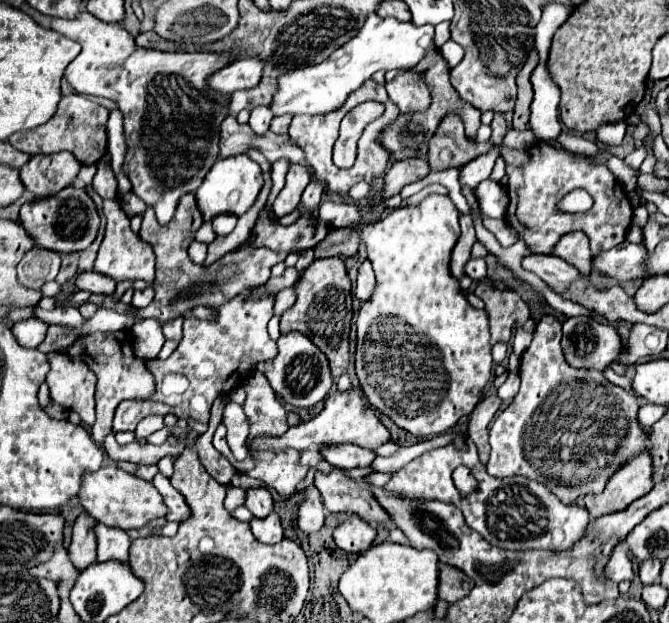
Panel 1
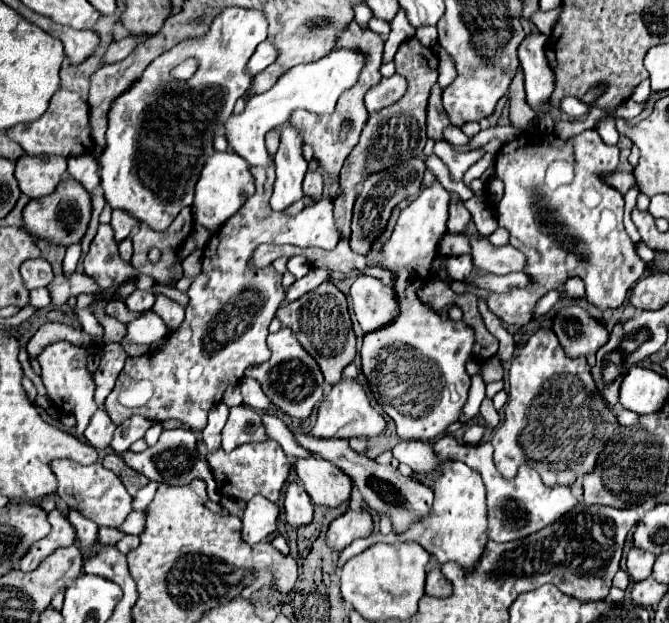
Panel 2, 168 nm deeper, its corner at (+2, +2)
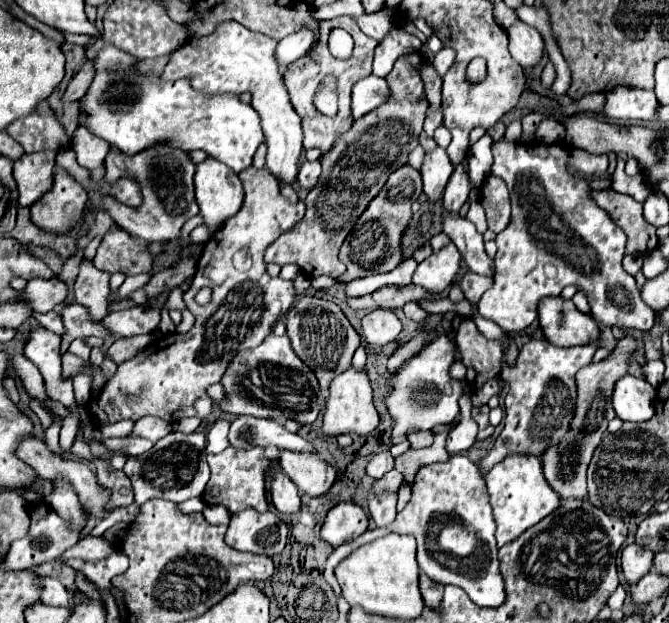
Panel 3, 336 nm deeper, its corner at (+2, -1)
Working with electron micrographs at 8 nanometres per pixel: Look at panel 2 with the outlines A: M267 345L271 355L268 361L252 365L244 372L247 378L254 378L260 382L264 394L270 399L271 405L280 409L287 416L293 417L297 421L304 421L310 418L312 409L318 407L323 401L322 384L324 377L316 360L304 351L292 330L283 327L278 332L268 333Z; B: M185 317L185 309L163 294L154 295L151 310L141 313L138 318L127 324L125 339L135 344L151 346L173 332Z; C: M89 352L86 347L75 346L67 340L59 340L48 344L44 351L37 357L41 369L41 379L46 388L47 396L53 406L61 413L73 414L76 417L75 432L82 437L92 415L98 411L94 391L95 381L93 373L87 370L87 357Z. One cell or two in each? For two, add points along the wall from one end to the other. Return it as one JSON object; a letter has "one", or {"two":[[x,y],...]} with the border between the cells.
{"A":"one","B":{"two":[[151,309],[164,321],[169,331]]},"C":"one"}

